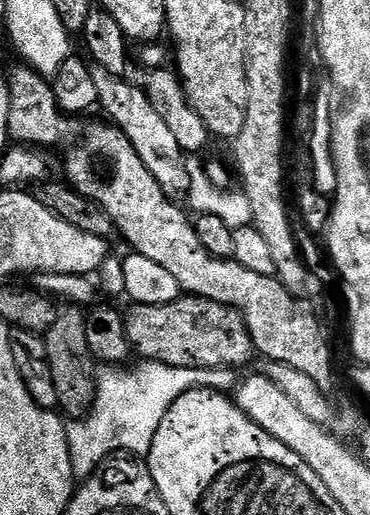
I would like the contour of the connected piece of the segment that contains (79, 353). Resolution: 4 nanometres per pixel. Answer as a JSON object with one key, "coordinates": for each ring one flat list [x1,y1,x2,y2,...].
{"coordinates":[[58,307,55,322,43,337,47,362,51,362,51,378,55,382,55,391,59,393,57,408,69,418,88,416,97,397,99,368,91,354,91,346,87,346,85,317,86,313,80,307]]}

